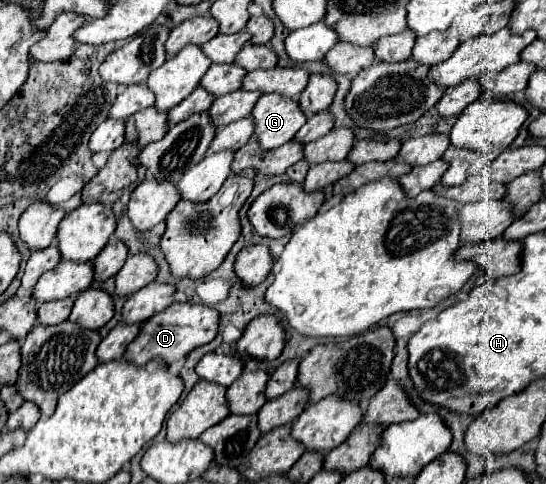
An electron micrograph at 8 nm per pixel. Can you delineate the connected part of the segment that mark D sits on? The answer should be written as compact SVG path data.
M174 303L170 307L166 307L162 313L152 315L150 319L146 319L140 325L140 331L136 335L136 339L128 345L128 349L124 351L126 361L130 361L132 365L146 365L154 359L162 359L166 361L166 365L184 359L190 351L194 351L200 345L210 343L216 333L218 333L218 311L206 305L194 305L194 303Z

